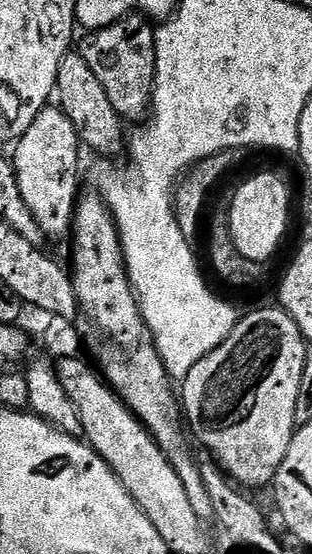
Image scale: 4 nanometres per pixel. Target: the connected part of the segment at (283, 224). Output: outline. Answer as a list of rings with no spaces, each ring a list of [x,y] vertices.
[[[259,173],[251,177],[235,193],[229,204],[231,214],[231,234],[237,251],[245,259],[267,263],[279,249],[283,236],[287,233],[287,220],[291,217],[291,193],[287,185],[275,173]]]

